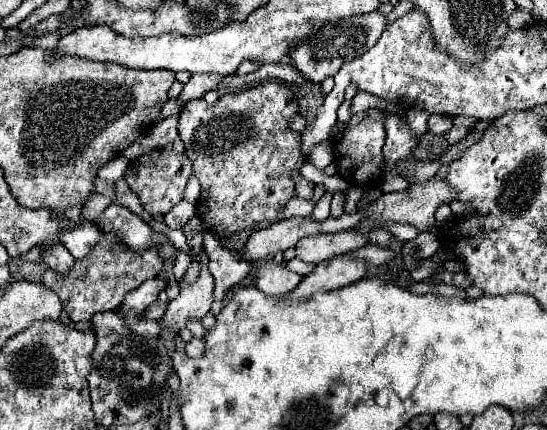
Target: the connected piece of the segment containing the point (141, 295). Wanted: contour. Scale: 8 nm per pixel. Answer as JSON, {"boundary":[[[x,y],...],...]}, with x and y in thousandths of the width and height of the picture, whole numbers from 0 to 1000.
{"boundary":[[[282,644],[282,649],[263,653],[260,667],[238,677],[227,691],[227,700],[216,719],[216,737],[249,779],[260,779],[260,784],[289,784],[293,779],[293,751],[289,747],[271,747],[263,737],[263,723],[274,705],[282,705],[289,695],[289,681],[300,672],[300,663],[303,658],[293,644]]]}

